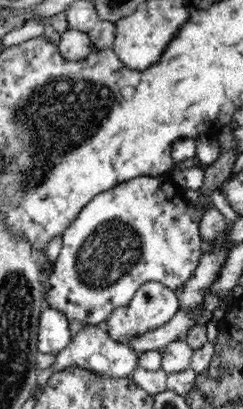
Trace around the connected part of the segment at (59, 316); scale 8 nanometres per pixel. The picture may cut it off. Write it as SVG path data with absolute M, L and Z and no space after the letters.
M52 307L41 311L38 329L38 351L45 354L57 354L72 339L74 330L64 313Z

